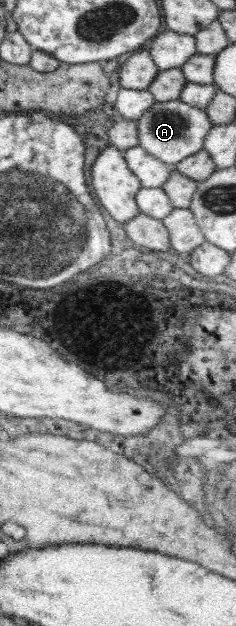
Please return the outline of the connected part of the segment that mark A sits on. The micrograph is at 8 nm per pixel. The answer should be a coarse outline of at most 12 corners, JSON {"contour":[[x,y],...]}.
{"contour":[[182,101],[140,116],[139,147],[176,165],[203,149],[213,124]]}

